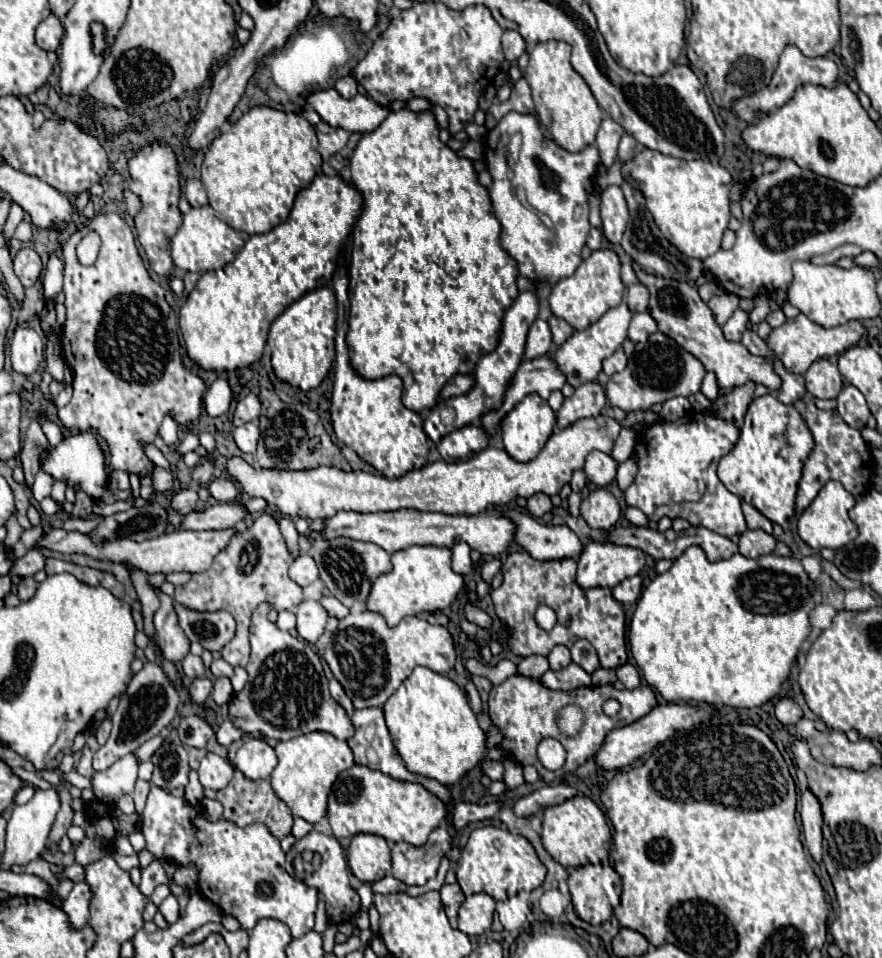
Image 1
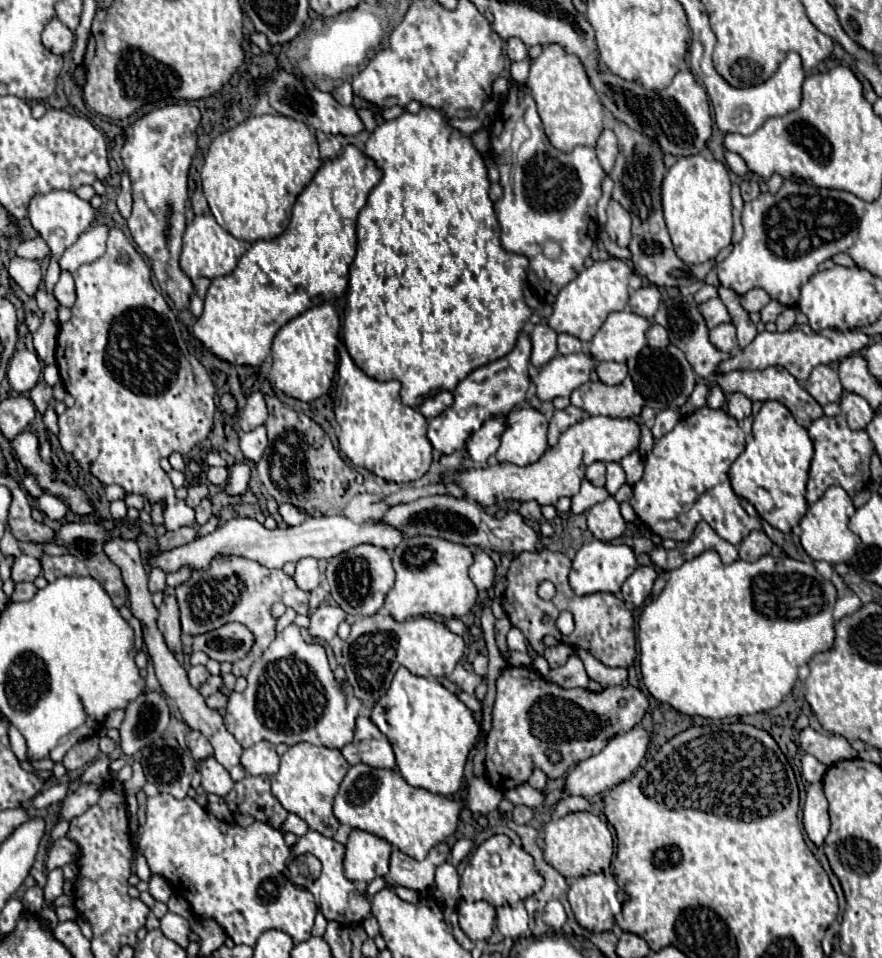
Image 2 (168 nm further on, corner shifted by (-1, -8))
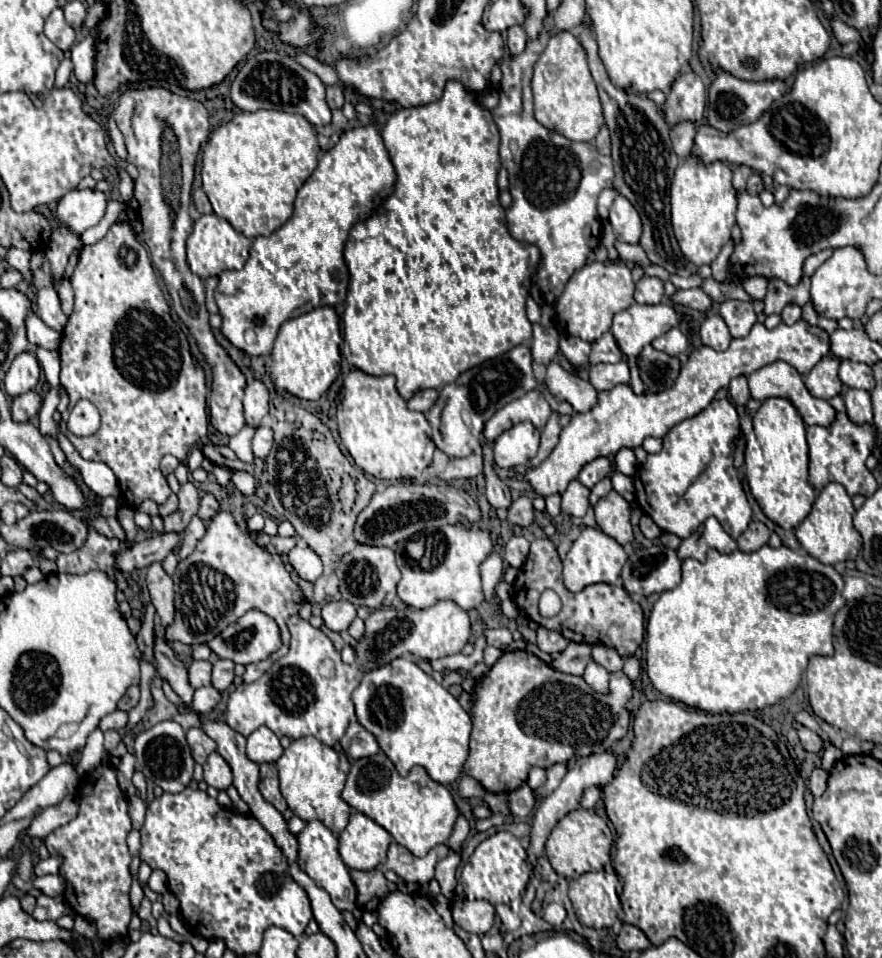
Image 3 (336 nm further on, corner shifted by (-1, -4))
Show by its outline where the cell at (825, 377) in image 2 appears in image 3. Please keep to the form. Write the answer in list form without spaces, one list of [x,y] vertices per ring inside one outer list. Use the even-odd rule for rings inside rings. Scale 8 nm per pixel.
[[[825,356],[819,364],[813,366],[813,370],[805,376],[807,390],[823,400],[831,400],[841,392],[841,380],[837,376],[839,360],[833,356]]]

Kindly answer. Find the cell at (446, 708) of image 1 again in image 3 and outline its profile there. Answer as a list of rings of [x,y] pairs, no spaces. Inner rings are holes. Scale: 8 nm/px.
[[[395,658],[377,670],[365,672],[353,692],[353,702],[359,724],[375,736],[379,748],[389,756],[401,776],[413,766],[423,766],[427,774],[441,784],[457,780],[469,754],[471,716],[457,698],[415,662]]]

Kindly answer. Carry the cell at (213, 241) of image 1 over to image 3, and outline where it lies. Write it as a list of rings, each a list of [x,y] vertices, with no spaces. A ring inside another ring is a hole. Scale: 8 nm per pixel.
[[[203,214],[195,226],[191,236],[187,238],[187,262],[193,274],[199,278],[217,276],[223,270],[241,270],[243,264],[249,258],[249,240],[237,232],[225,218],[219,218],[215,214]]]

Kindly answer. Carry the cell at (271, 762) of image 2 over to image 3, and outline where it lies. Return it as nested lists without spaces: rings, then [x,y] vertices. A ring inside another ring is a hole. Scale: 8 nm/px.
[[[267,726],[257,728],[249,738],[247,738],[247,756],[257,762],[275,762],[283,754],[283,748],[279,744],[279,738],[275,732],[271,732]]]

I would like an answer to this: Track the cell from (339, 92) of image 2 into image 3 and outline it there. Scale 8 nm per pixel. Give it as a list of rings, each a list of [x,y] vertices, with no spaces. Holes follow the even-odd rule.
[[[327,86],[327,104],[331,110],[339,110],[343,106],[343,88],[341,86]]]

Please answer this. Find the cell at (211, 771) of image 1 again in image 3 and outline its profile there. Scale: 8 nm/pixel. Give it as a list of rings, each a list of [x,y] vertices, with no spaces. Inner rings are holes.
[[[217,752],[209,754],[207,762],[203,764],[203,770],[205,770],[205,782],[217,790],[227,790],[233,782],[229,764]]]

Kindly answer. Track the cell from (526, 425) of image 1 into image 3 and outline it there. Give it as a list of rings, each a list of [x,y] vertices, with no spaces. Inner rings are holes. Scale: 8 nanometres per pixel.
[[[519,422],[495,440],[495,464],[513,468],[527,464],[539,448],[539,430],[529,422]]]

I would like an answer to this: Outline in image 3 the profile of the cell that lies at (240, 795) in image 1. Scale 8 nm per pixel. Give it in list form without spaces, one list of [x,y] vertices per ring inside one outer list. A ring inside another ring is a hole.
[[[261,764],[259,790],[265,796],[265,800],[269,800],[279,812],[287,810],[287,802],[285,802],[285,798],[279,792],[279,778],[277,778],[275,764]]]

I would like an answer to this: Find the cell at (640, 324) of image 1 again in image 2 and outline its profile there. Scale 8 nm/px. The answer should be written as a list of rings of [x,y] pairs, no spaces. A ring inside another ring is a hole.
[[[653,322],[653,324],[649,326],[649,330],[647,330],[647,344],[649,344],[651,348],[661,348],[661,346],[669,344],[669,338],[667,338],[665,328],[661,328],[659,324]]]

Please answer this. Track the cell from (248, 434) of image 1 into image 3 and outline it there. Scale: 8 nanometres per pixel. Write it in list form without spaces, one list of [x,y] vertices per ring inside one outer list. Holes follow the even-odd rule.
[[[259,426],[257,434],[253,436],[253,454],[257,458],[265,458],[273,448],[273,430],[269,426]]]

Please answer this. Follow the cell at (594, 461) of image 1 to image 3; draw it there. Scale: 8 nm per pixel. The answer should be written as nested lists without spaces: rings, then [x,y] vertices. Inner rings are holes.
[[[597,458],[597,460],[593,460],[593,462],[589,462],[589,464],[583,466],[583,470],[579,472],[577,480],[579,480],[583,486],[593,488],[593,486],[595,486],[599,480],[603,480],[609,472],[611,472],[611,462],[609,462],[607,458]]]

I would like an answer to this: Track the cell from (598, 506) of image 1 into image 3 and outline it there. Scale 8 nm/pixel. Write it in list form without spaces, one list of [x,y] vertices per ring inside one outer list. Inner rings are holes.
[[[611,490],[603,496],[595,506],[597,524],[605,534],[615,538],[621,546],[633,542],[633,528],[631,528],[631,502],[627,502],[621,494]]]

